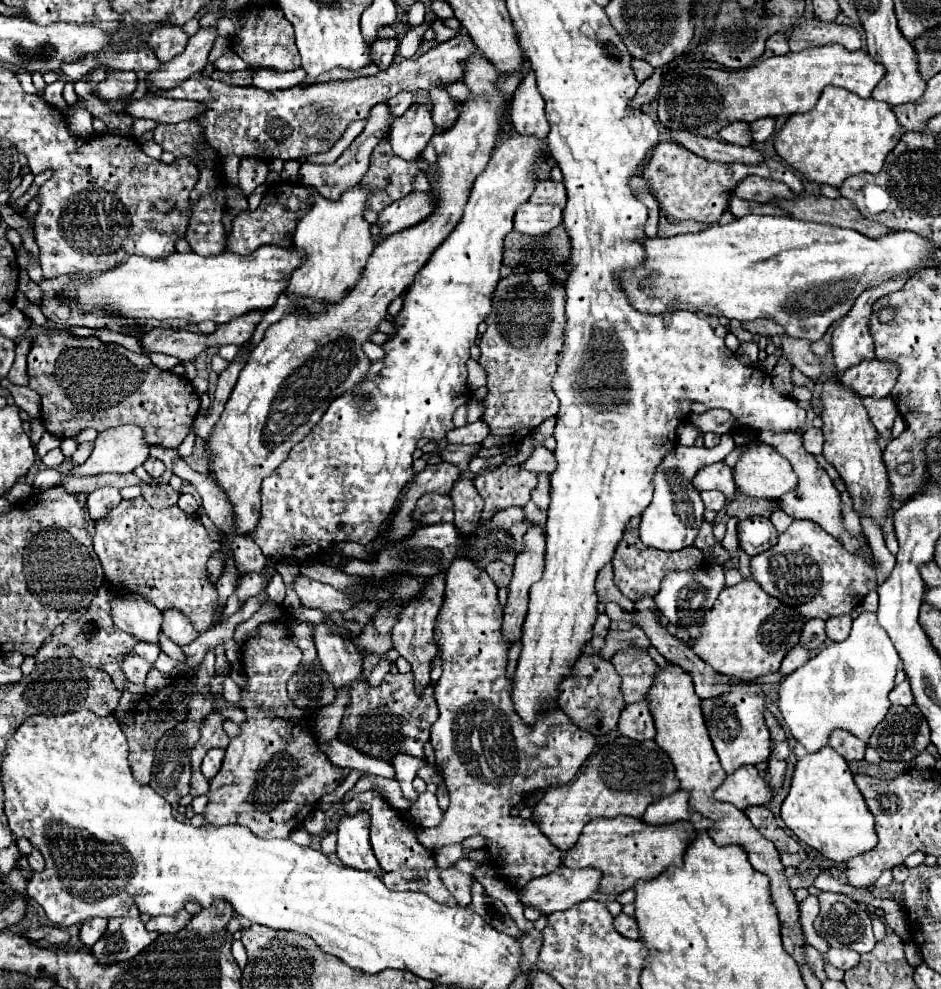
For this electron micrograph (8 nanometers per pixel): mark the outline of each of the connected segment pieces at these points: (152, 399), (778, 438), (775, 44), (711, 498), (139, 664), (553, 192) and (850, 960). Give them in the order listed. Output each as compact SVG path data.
M47 328L35 338L27 356L27 372L29 388L41 396L41 422L45 430L57 438L77 436L85 428L103 432L113 426L137 424L145 430L149 444L179 448L199 410L199 396L187 378L157 368L145 354L135 354L121 344L105 344L95 336L71 336L65 328Z
M801 430L797 432L783 432L783 434L775 434L775 432L759 432L759 438L765 442L765 444L771 444L781 456L785 456L791 466L795 468L797 476L799 476L799 484L793 492L789 492L787 496L781 496L779 500L779 506L791 516L791 518L797 518L797 520L815 520L821 528L825 528L831 536L839 538L843 542L843 546L851 552L859 550L861 544L857 538L851 538L845 528L843 528L843 522L841 522L841 498L839 498L839 492L833 488L833 480L827 476L827 472L823 468L819 468L819 464L815 462L815 458L803 450L803 444L801 444Z
M781 33L774 34L767 40L767 48L771 48L775 54L787 54L789 52L788 38Z
M717 490L701 492L701 498L703 498L703 502L705 502L705 508L707 508L707 510L715 510L715 512L723 510L723 506L725 506L725 502L727 502L727 498L725 498L721 492L717 492Z
M129 654L127 658L125 658L125 662L123 662L123 672L125 672L125 676L129 678L129 682L133 682L133 684L145 684L145 676L147 676L147 672L151 670L153 666L151 664L147 664L143 658L139 658L139 656L135 656L135 654Z
M539 180L529 196L529 202L533 204L557 204L561 208L565 208L565 200L565 186L555 180Z
M829 948L827 952L827 962L835 968L841 968L841 970L849 970L853 966L857 966L859 962L859 954L849 950L849 948Z

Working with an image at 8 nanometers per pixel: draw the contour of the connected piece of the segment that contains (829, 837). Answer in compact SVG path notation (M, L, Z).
M823 746L821 752L797 758L791 788L781 806L781 818L801 842L835 862L849 860L877 844L873 814L853 782L847 760L843 760L831 746Z

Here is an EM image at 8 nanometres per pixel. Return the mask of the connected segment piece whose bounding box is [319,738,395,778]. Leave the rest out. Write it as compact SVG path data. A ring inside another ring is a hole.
M331 740L327 746L319 744L319 748L327 754L327 758L341 766L341 768L349 768L349 770L361 770L361 772L367 772L367 774L375 774L375 776L383 776L383 778L393 778L395 776L395 770L389 762L383 762L383 760L375 760L375 758L369 758L361 752L357 752L353 746L341 742L341 740Z

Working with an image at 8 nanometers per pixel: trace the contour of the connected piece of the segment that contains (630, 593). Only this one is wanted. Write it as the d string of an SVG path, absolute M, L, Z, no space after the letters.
M633 518L633 520L627 522L625 532L623 532L623 540L619 542L619 546L615 550L615 556L613 556L615 584L629 600L637 602L645 596L655 598L659 594L659 586L661 586L661 582L667 574L683 572L683 570L695 572L695 570L699 570L701 566L707 564L707 552L703 552L695 546L683 548L679 552L663 552L659 548L647 548L647 546L643 546L639 550L639 530L637 528L639 528L639 518Z

